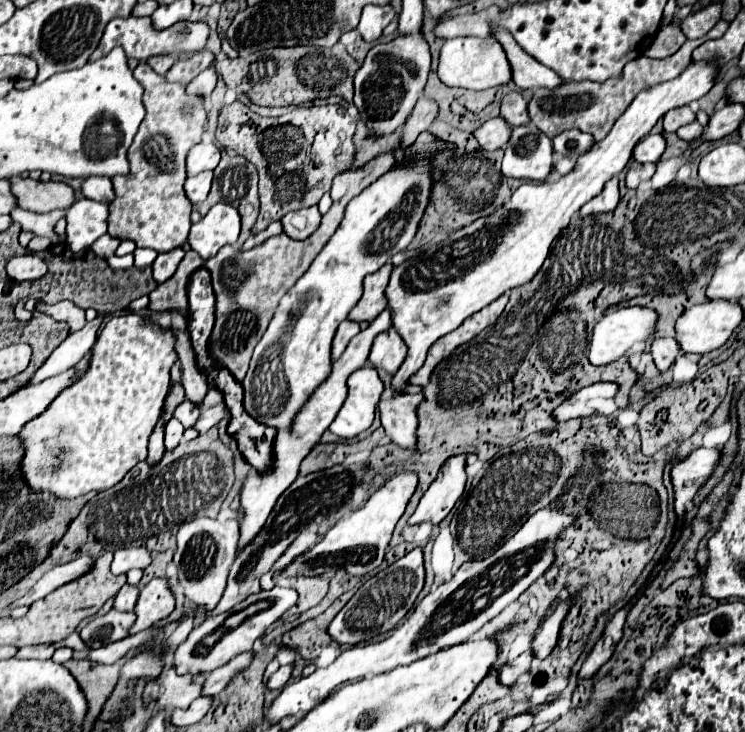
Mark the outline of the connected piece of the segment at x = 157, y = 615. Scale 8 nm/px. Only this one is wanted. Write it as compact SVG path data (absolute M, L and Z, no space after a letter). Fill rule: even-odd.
M152 579L140 591L140 599L134 609L138 619L132 625L130 633L144 631L144 629L152 627L154 623L158 623L160 619L168 617L174 611L174 605L176 605L176 599L174 599L174 593L168 585L168 579Z

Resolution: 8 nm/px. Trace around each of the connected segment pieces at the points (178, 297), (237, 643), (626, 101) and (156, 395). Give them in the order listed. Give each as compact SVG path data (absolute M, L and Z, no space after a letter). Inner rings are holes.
M420 97L410 119L404 125L400 143L390 149L388 153L380 153L376 155L372 161L368 161L362 167L352 167L348 171L342 171L336 175L334 183L332 183L332 207L330 211L322 217L322 223L318 227L318 231L314 231L308 239L302 241L294 241L288 235L280 235L280 237L270 237L264 245L258 245L250 251L236 251L232 247L222 247L216 257L202 261L200 255L196 255L196 251L186 251L184 259L180 261L180 267L176 269L176 275L172 275L172 279L160 283L152 293L150 293L150 309L152 311L166 311L166 309L182 309L182 313L188 313L188 297L186 297L186 279L190 277L192 271L196 271L198 267L208 267L212 273L212 285L214 285L214 293L216 293L216 323L214 323L214 331L212 331L212 339L210 339L210 353L214 355L214 359L228 367L230 373L242 381L246 371L248 371L248 363L252 357L252 351L256 347L256 343L260 341L260 335L264 335L280 299L288 293L288 289L292 287L292 283L296 283L296 279L300 279L300 275L304 275L304 271L310 267L312 259L320 253L320 249L324 247L324 243L328 243L328 239L332 237L332 231L336 231L336 227L340 225L340 219L344 217L346 205L362 193L364 187L368 187L376 177L384 175L396 159L396 153L402 151L406 145L412 145L412 141L416 141L418 133L426 131L432 121L436 119L438 113L438 105L426 97Z
M276 585L274 589L270 591L260 591L256 595L250 595L248 599L244 599L242 603L238 603L234 609L222 613L222 615L216 615L216 617L210 617L206 619L200 627L196 627L188 639L176 649L174 653L174 665L178 669L178 673L198 673L198 671L212 671L224 663L228 663L230 659L234 659L236 655L252 649L252 643L274 623L282 617L282 613L286 613L294 603L298 601L298 595L296 595L296 589L292 587L280 587ZM238 611L246 611L244 613L244 621L230 629L226 627L226 619L232 615L232 613L238 613Z
M720 20L702 39L686 41L674 55L670 55L666 59L650 59L646 55L640 55L638 59L626 63L622 77L610 77L602 83L598 83L598 81L582 81L582 83L568 81L566 85L554 89L554 91L536 89L534 97L528 103L528 113L530 113L532 123L538 129L542 129L550 139L556 137L558 133L562 133L564 129L580 129L580 131L592 133L596 141L604 139L608 135L608 131L612 129L612 125L616 123L616 119L624 113L624 109L628 109L628 105L632 103L632 99L640 91L644 91L646 87L652 87L654 83L664 83L664 81L678 77L692 61L690 55L698 45L702 45L710 38L717 39L724 35L728 29L728 22Z
M136 313L112 317L100 329L84 375L68 385L68 389L62 389L48 409L28 421L16 435L24 447L20 471L28 487L34 491L48 491L60 499L74 499L116 485L138 461L142 461L148 455L148 439L162 415L162 405L170 389L170 369L178 361L174 345L174 329L154 323L150 317Z

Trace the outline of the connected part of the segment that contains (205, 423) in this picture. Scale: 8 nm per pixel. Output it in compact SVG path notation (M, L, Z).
M216 405L216 407L210 407L210 409L202 409L200 413L200 419L196 421L196 431L198 433L206 433L210 427L214 427L222 417L228 417L228 411L224 405Z

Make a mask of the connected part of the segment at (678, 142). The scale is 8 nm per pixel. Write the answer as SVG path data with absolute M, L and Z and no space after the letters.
M664 133L666 135L666 139L668 139L668 147L666 147L666 151L664 151L664 155L662 155L662 159L670 159L670 157L680 157L684 151L682 151L682 147L688 147L690 143L688 141L682 141L676 133Z

